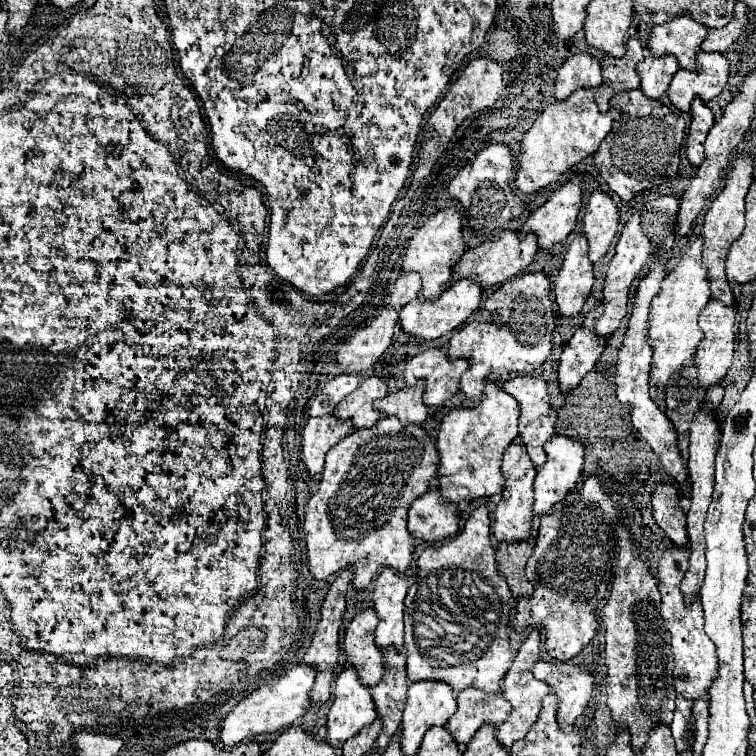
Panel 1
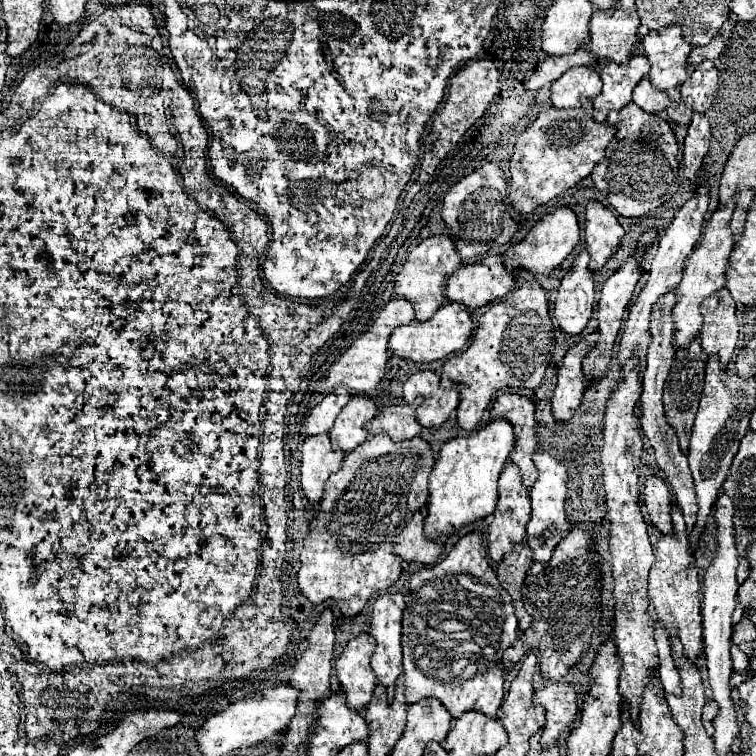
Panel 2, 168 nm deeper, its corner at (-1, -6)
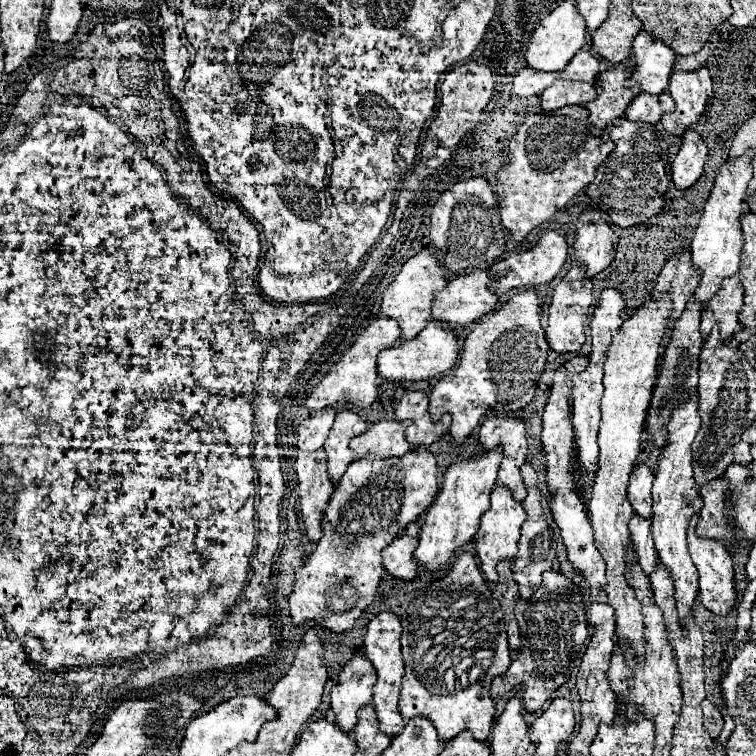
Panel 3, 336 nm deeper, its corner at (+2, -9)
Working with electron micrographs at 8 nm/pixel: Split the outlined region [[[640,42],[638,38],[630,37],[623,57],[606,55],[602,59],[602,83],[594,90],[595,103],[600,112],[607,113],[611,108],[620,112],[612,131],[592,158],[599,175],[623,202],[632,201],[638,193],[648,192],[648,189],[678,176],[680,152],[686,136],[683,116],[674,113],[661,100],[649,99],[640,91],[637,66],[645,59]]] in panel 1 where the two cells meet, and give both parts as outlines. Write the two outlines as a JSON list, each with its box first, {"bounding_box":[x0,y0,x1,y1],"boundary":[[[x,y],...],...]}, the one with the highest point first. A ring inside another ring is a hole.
[{"bounding_box":[595,38,645,113],"boundary":[[[638,38],[627,41],[626,54],[623,57],[604,57],[601,61],[602,83],[595,88],[595,103],[598,110],[607,113],[611,110],[610,99],[621,91],[640,88],[638,63],[645,59],[643,45]]]},{"bounding_box":[592,88,686,202],"boundary":[[[640,88],[621,91],[610,99],[610,105],[620,112],[620,117],[592,158],[599,175],[612,192],[623,202],[632,201],[638,193],[648,192],[648,189],[678,176],[680,152],[686,136],[685,119],[661,100],[643,95]]]}]

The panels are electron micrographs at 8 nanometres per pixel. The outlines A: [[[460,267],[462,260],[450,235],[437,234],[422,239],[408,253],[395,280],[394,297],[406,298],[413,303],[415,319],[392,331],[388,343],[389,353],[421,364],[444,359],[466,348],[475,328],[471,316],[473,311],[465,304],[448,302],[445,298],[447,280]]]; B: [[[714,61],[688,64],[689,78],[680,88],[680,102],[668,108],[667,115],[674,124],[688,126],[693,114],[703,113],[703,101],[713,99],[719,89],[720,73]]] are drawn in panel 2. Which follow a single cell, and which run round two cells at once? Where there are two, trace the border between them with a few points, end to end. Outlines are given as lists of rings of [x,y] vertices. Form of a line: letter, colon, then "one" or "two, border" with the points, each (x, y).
A: two, border (447, 301), (430, 317), (424, 320), (415, 319)
B: one

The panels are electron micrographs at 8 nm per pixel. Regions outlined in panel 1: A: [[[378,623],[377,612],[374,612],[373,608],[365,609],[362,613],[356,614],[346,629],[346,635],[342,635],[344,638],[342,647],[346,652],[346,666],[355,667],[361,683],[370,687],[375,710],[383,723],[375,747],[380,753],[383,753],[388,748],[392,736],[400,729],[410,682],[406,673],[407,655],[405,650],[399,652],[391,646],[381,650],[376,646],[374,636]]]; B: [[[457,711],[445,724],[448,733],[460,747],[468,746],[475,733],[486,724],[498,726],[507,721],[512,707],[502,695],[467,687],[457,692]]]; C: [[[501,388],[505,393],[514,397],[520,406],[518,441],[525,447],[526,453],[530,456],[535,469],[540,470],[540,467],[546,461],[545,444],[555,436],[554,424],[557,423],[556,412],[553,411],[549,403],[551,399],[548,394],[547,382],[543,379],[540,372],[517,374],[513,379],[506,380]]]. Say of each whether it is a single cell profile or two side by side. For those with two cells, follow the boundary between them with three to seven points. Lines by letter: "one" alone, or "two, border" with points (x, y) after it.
A: two, border (383, 650), (383, 672), (381, 678), (370, 688)
B: one
C: one

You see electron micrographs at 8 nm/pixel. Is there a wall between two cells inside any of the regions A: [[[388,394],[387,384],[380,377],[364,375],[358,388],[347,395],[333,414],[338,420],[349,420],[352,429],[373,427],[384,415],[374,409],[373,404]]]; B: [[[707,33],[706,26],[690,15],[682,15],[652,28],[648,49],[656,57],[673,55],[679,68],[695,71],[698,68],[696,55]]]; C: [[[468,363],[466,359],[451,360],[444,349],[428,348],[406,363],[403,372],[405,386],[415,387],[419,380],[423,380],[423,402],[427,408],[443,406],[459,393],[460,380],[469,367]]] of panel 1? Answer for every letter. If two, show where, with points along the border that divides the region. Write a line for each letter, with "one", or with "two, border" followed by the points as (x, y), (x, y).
A: one
B: one
C: one

